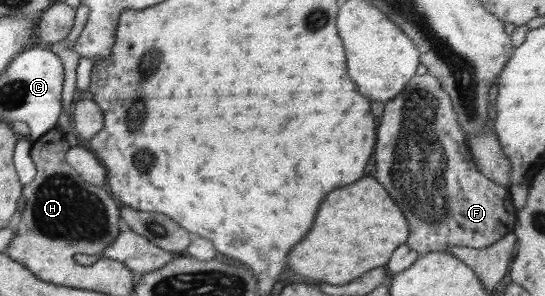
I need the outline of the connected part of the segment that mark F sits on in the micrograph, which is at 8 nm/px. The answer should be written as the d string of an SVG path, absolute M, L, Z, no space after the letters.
M415 75L406 89L396 95L396 99L386 103L384 115L378 125L374 159L378 161L374 163L374 179L390 193L390 197L404 213L409 227L407 244L418 255L447 251L450 246L484 249L512 233L517 226L517 209L512 203L509 189L480 173L465 132L460 128L452 100L433 75Z

